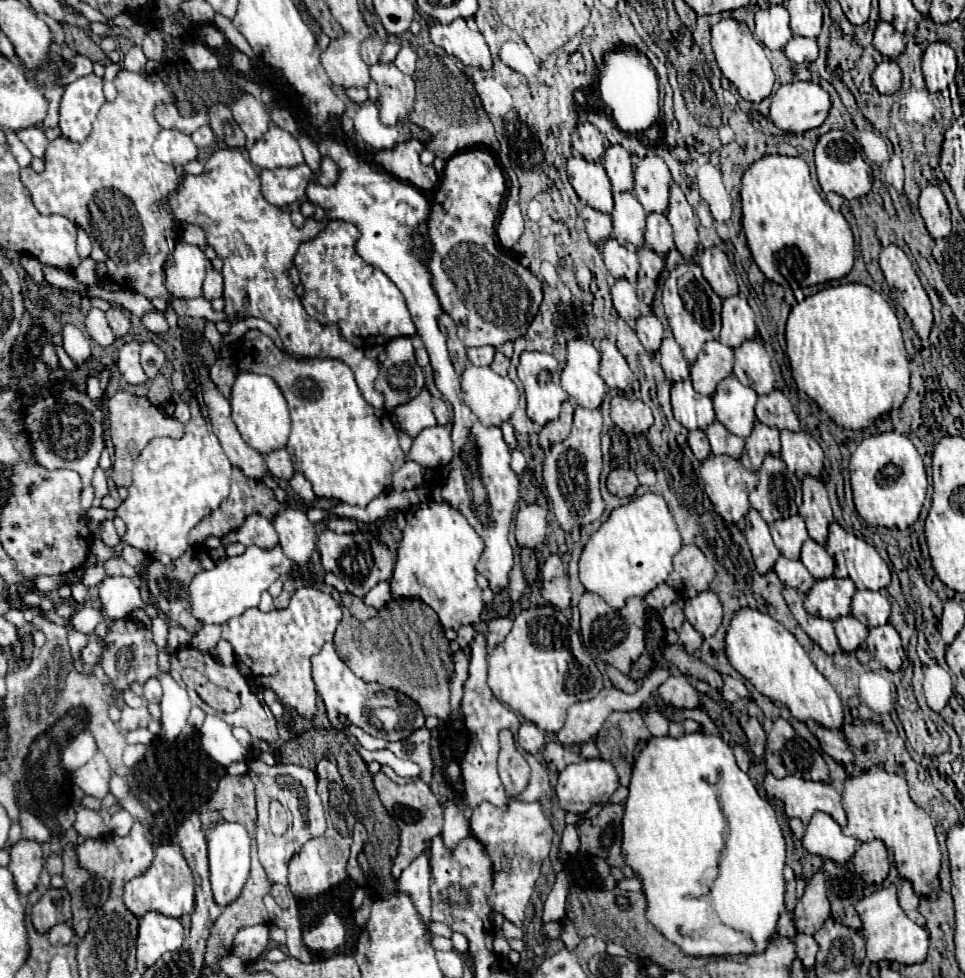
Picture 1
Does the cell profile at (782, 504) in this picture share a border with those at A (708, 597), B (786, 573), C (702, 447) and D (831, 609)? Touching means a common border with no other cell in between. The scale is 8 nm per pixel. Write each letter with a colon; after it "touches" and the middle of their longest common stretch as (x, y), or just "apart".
A: apart
B: apart
C: apart
D: apart

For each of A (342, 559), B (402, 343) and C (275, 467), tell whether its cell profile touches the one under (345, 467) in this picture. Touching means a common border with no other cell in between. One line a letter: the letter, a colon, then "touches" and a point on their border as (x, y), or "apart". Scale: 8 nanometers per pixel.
A: apart
B: touches (388, 413)
C: touches (290, 459)

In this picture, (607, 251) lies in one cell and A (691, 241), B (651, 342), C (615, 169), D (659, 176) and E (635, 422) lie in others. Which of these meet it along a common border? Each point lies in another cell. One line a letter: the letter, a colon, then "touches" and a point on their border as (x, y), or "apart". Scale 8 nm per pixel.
A: apart
B: apart
C: apart
D: apart
E: apart

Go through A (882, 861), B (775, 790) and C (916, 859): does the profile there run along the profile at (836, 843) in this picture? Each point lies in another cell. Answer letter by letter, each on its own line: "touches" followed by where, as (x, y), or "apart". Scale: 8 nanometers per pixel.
A: touches (855, 852)
B: touches (826, 814)
C: touches (850, 835)

